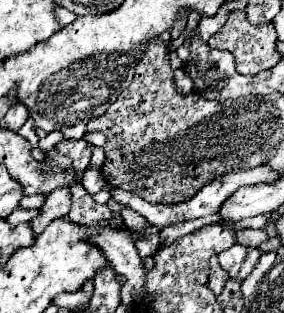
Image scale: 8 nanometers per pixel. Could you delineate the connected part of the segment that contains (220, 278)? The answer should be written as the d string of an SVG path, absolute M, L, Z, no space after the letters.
M212 256L210 260L210 276L208 276L208 288L214 292L214 294L220 294L224 284L228 280L228 272L224 272L220 266L218 266L218 260L216 256Z

